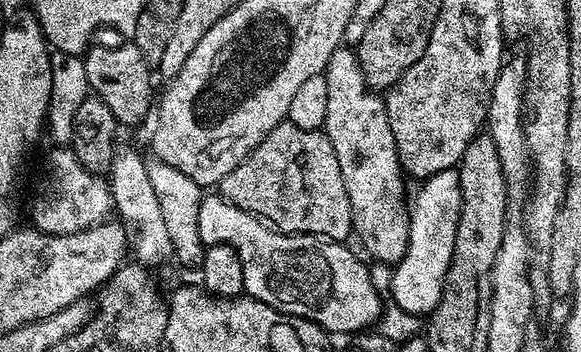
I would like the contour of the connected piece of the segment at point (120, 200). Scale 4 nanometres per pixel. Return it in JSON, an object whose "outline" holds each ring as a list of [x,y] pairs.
{"outline":[[[114,147],[113,161],[107,173],[109,193],[113,195],[113,208],[118,212],[120,221],[131,233],[131,252],[136,263],[142,266],[161,264],[173,256],[171,238],[167,238],[167,226],[163,226],[163,210],[159,210],[159,198],[151,186],[147,174],[147,162],[133,148]]]}

